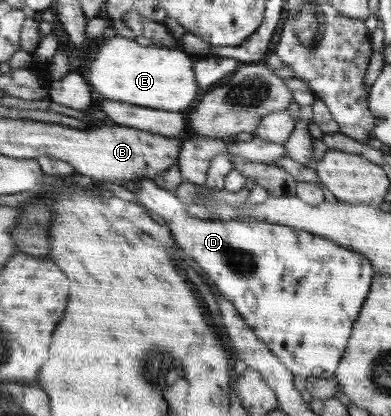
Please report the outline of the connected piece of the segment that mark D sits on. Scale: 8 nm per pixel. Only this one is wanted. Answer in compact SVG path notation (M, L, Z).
M136 178L138 204L154 211L166 221L176 244L191 256L228 301L234 304L244 322L258 339L280 358L293 373L309 378L334 377L340 359L348 347L352 325L358 319L364 300L370 292L372 263L364 255L342 246L331 238L295 226L258 219L203 220L191 216L176 193L156 185L152 178Z

